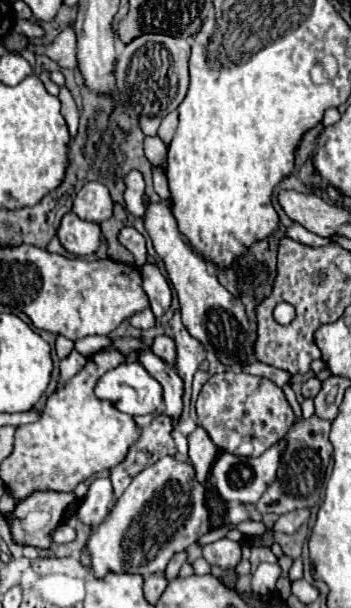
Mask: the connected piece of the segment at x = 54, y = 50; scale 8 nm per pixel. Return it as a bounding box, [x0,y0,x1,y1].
[27,26,77,68]

